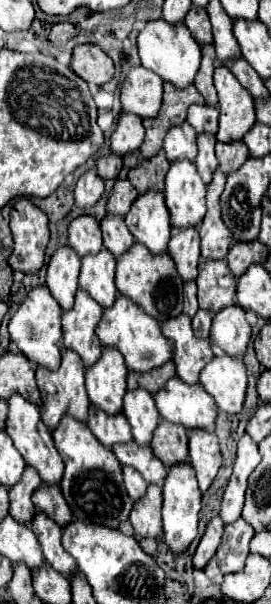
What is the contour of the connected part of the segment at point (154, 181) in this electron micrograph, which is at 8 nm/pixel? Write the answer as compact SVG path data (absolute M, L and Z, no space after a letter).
M160 150L154 158L142 160L128 172L128 180L134 184L138 192L144 190L162 190L164 188L164 174L168 170L168 160L164 150Z

